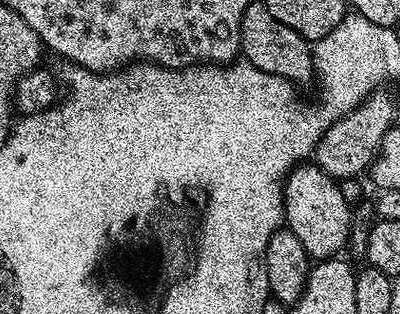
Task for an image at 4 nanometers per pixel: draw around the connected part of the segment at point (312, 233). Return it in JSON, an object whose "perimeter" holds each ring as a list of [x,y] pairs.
{"perimeter":[[[300,165],[288,176],[282,190],[287,230],[302,241],[308,256],[316,261],[339,256],[352,231],[350,201],[344,195],[341,184],[315,165]]]}

